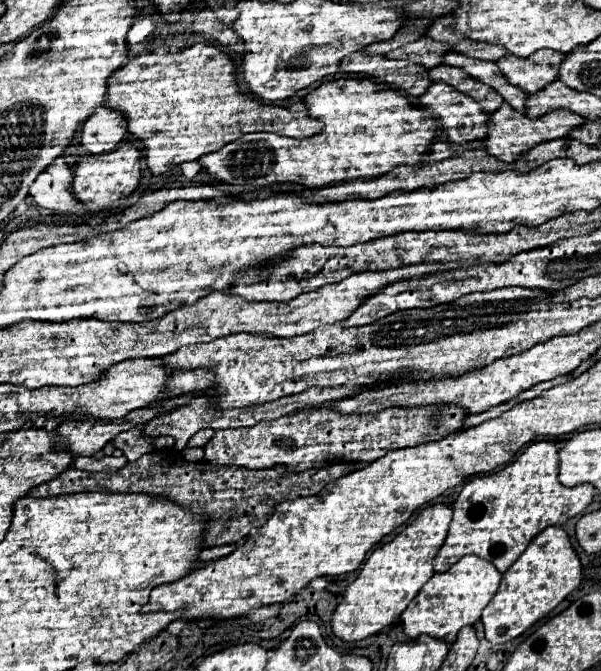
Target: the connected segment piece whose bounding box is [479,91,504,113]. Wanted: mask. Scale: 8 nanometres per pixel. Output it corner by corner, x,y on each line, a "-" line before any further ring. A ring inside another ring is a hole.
491,91
484,100
480,101
480,105
487,111
488,113
493,113
493,111
497,110
501,106
501,102
503,103
503,98
494,91

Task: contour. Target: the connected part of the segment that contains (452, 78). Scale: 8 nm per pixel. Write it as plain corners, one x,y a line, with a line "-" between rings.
435,66
429,70
429,80
431,82
445,82
455,88
461,82
461,70
453,68
453,66

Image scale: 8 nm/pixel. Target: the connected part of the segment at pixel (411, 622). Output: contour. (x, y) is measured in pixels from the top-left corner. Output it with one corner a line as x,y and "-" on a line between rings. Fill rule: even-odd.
463,556
447,572
435,572
429,582
419,590
419,594
411,600
411,604
403,610
401,622
405,634
411,640
415,640
419,634
429,634
443,640
445,644
453,644
457,632
463,626
475,624
481,618
481,610
495,596
499,582
501,572
493,564
479,556

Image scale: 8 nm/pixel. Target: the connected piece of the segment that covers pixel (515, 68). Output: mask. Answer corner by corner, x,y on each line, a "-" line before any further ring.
543,48
527,58
503,56
501,60
497,60
497,66
501,66
501,72
505,72
505,78
511,84
517,84
517,88
521,88
523,92
533,94
545,88
549,82
557,80
559,64
563,58
565,54

